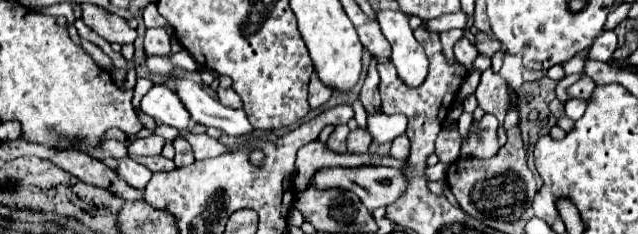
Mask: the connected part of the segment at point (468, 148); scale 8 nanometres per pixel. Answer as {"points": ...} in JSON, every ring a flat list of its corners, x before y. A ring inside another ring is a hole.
{"points":[[485,114,481,120,481,134,475,132,475,126,471,126,469,140,461,148,461,156,471,158,491,158,499,150,497,142,497,118,493,114]]}

